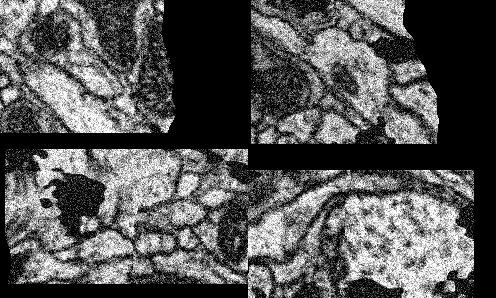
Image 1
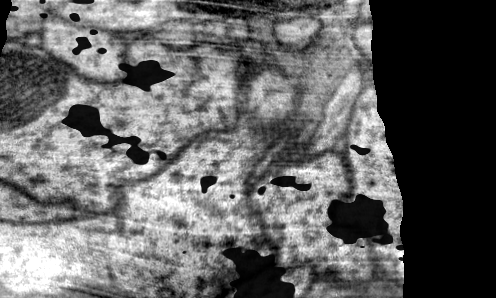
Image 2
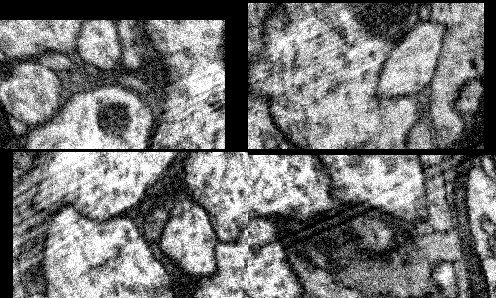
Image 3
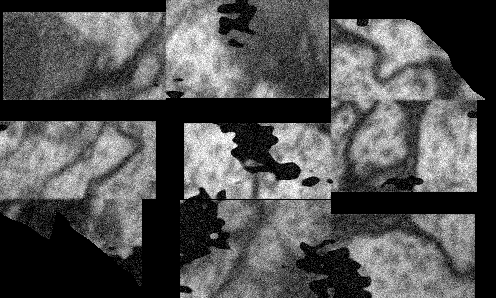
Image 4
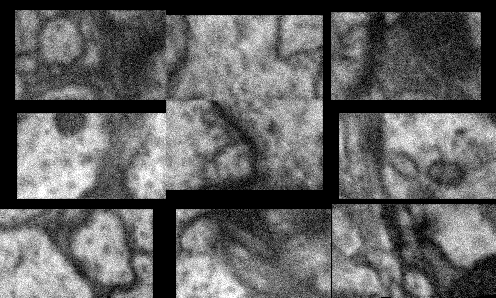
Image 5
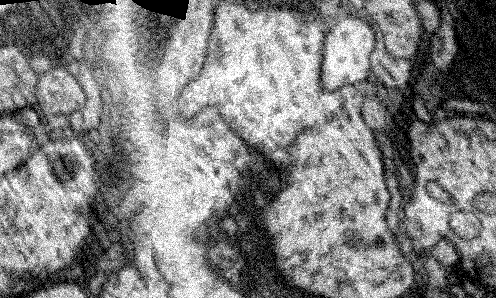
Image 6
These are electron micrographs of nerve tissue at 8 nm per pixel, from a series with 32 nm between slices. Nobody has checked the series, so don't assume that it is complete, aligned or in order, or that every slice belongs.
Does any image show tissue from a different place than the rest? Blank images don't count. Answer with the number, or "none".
1

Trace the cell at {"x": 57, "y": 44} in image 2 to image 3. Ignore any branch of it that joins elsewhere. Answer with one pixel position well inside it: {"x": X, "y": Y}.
{"x": 410, "y": 65}

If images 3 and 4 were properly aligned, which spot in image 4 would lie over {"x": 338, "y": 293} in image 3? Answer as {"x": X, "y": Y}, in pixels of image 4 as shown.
{"x": 311, "y": 0}

